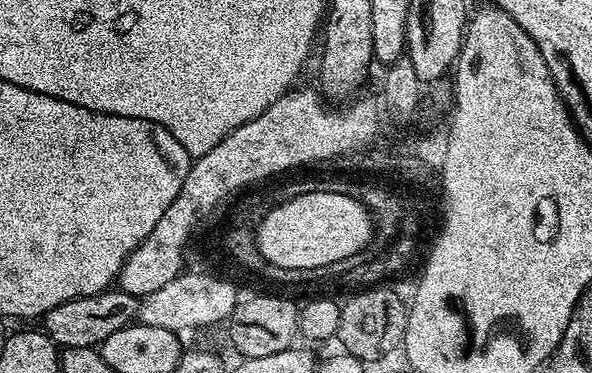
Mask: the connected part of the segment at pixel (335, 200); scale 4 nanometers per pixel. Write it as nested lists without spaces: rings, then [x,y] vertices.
[[[317,189],[303,190],[302,195],[273,208],[256,227],[256,242],[260,253],[269,266],[280,266],[283,269],[314,269],[316,266],[328,266],[333,262],[343,261],[370,247],[370,238],[375,235],[374,221],[360,200]]]

